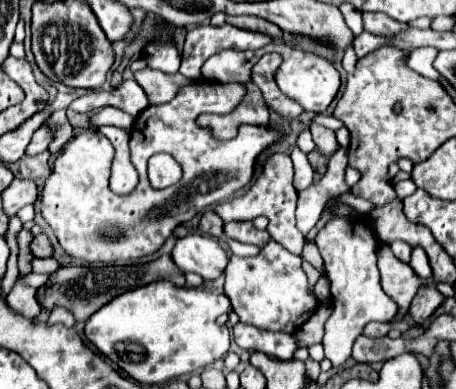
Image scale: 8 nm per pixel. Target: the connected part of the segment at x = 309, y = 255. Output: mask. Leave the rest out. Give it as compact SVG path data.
M305 239L305 247L303 247L301 259L307 261L307 263L311 263L313 267L317 267L317 269L323 273L323 261L321 261L321 255L319 255L317 247L315 247L311 241L307 241L307 239Z

